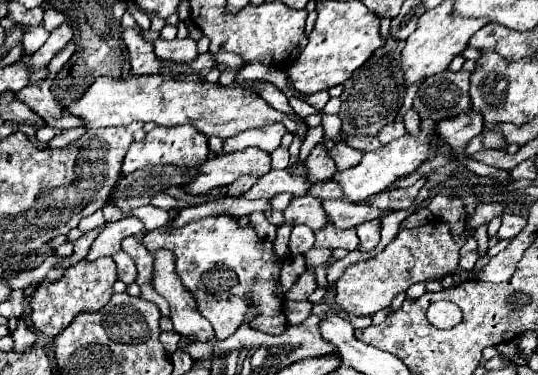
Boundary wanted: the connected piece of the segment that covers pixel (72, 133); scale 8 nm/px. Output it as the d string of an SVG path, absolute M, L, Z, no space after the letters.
M77 127L77 129L67 129L67 131L63 131L61 135L57 135L55 139L51 139L51 141L49 141L49 145L51 145L51 147L59 147L59 149L63 149L63 147L67 147L69 143L77 141L83 133L85 133L85 129L83 129L83 127Z

